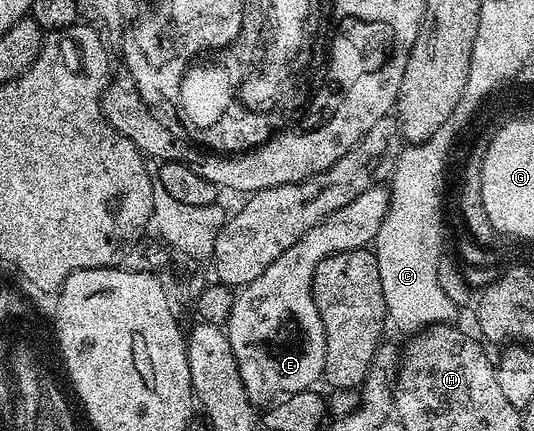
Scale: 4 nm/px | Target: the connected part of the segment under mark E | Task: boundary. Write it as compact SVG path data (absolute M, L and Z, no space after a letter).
M377 186L358 194L354 202L346 202L346 206L334 210L318 226L306 230L286 254L278 254L254 282L235 293L226 331L246 394L253 404L268 406L295 392L307 392L316 379L323 377L326 330L312 293L314 270L318 270L318 262L335 252L368 248L375 241L389 206L387 187Z

